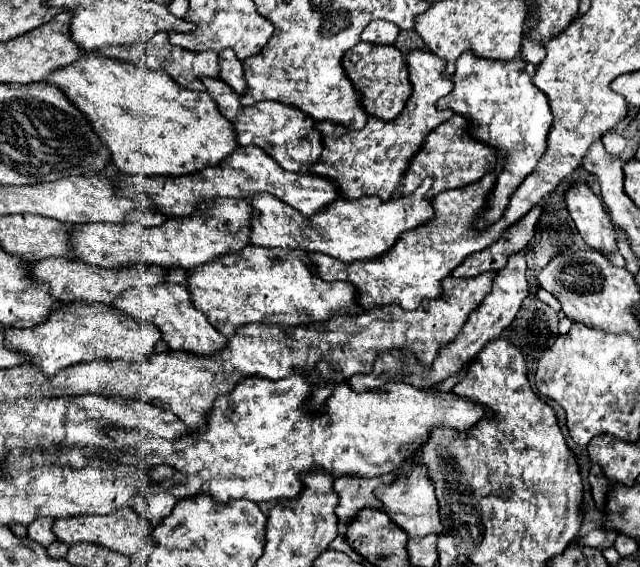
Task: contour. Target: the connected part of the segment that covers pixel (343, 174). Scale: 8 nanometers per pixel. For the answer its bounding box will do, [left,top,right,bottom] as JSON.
[309,51,453,201]

